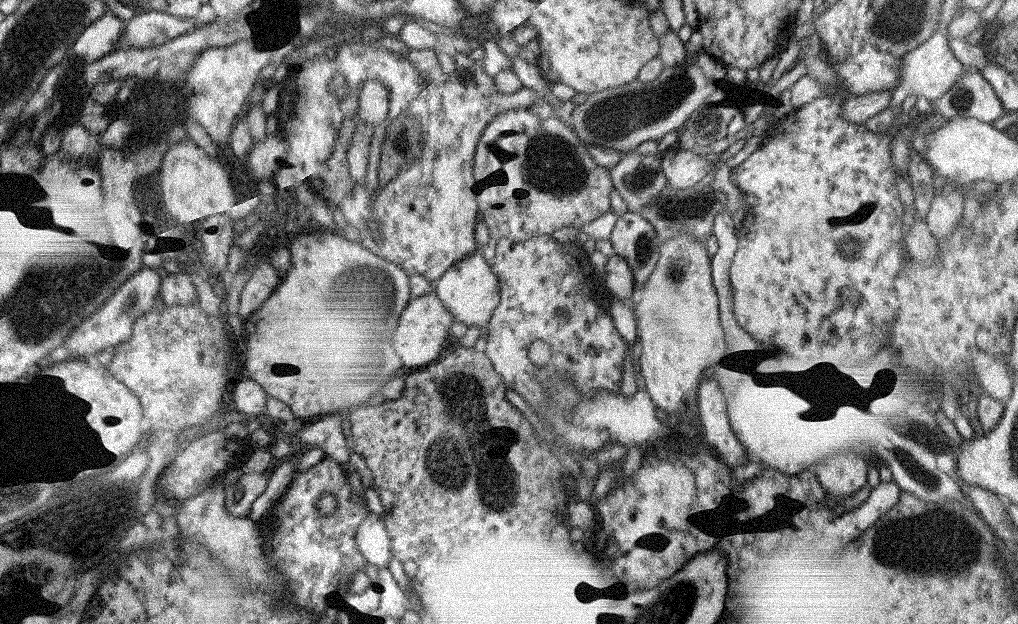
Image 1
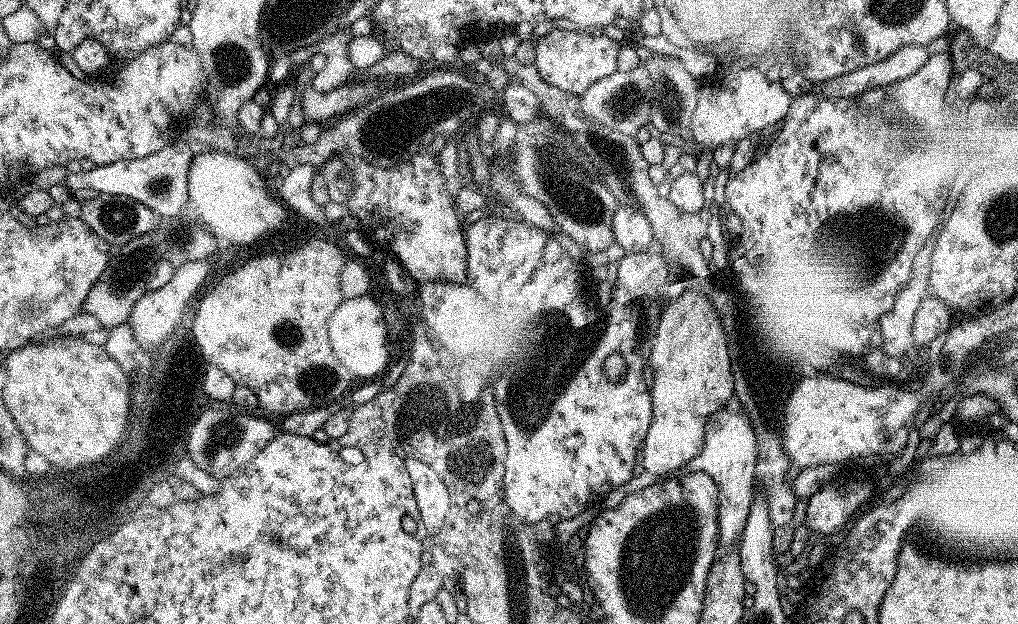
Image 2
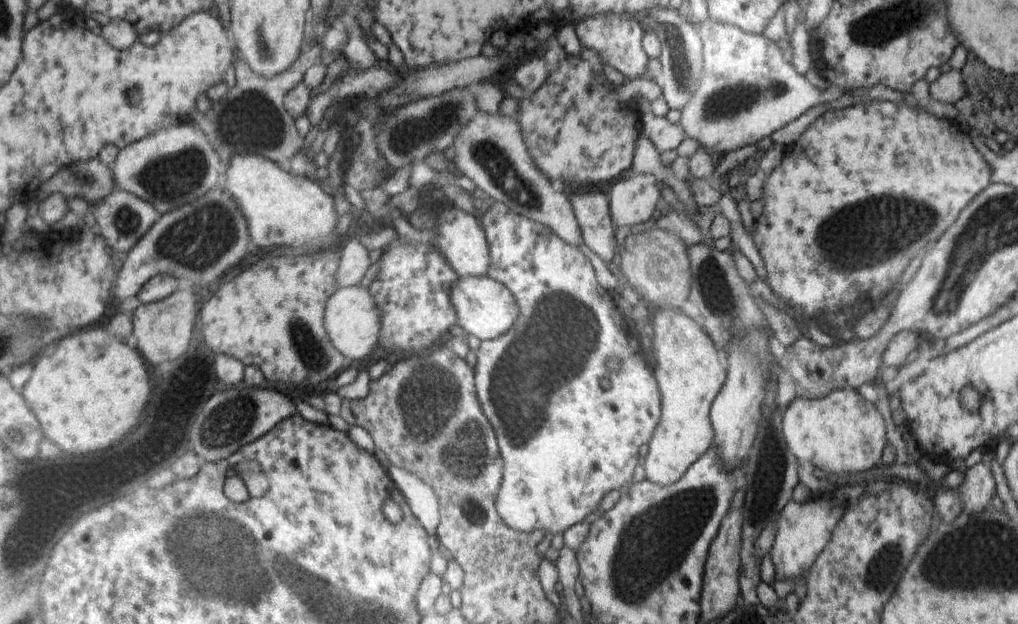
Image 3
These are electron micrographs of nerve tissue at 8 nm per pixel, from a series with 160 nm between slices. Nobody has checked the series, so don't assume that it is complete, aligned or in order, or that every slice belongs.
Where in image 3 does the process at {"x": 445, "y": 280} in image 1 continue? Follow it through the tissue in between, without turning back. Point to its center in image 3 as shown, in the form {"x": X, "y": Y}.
{"x": 487, "y": 309}

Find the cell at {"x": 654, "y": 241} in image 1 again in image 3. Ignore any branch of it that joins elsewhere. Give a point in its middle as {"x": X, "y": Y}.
{"x": 634, "y": 200}

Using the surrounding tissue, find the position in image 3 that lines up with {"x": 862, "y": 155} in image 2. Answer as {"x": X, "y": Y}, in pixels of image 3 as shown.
{"x": 891, "y": 152}

